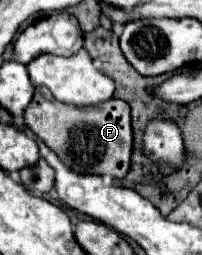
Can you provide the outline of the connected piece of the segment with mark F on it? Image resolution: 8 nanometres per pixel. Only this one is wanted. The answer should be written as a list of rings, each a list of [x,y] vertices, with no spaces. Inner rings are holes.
[[[40,86],[24,110],[24,124],[78,174],[108,174],[112,178],[124,178],[130,170],[132,126],[130,106],[124,100],[112,98],[96,106],[68,106],[58,102],[48,88]]]

